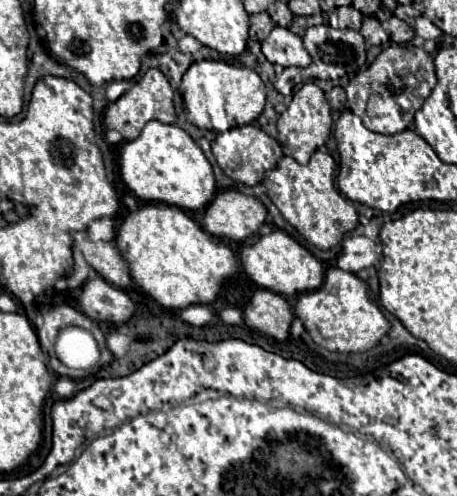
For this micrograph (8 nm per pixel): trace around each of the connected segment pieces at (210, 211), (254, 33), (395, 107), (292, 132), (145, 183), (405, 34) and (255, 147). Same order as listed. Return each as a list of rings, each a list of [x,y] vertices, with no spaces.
[[[224,189],[206,207],[204,229],[214,237],[244,241],[260,229],[264,219],[266,207],[260,199],[234,189]]]
[[[256,13],[250,17],[250,37],[256,41],[264,41],[268,33],[274,29],[274,21],[268,13]]]
[[[390,45],[384,49],[374,63],[360,71],[346,87],[348,107],[362,123],[376,133],[392,135],[400,133],[414,123],[414,113],[422,107],[426,97],[436,85],[436,73],[432,57],[414,45]]]
[[[306,83],[292,99],[288,109],[278,119],[278,141],[282,145],[284,155],[294,157],[298,163],[306,163],[310,155],[322,147],[332,131],[332,117],[330,117],[330,103],[324,97],[324,91],[314,85]]]
[[[148,121],[140,137],[126,141],[120,151],[120,173],[128,189],[142,201],[164,201],[180,209],[202,209],[214,193],[216,181],[212,165],[204,157],[194,139],[178,125],[164,125],[160,121]]]
[[[390,17],[388,23],[390,23],[390,37],[392,37],[392,41],[396,41],[396,43],[408,43],[408,41],[412,41],[414,29],[408,23],[404,23],[398,17]]]
[[[242,125],[242,127],[232,127],[220,135],[216,135],[212,143],[212,153],[222,167],[222,171],[244,185],[258,185],[264,179],[264,173],[268,169],[276,167],[276,155],[274,155],[274,139],[268,137],[260,127],[254,125]]]

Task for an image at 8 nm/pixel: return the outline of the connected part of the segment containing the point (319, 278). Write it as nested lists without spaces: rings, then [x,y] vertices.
[[[276,229],[264,237],[260,237],[254,245],[248,245],[240,253],[244,271],[248,277],[258,283],[264,289],[270,289],[274,293],[280,293],[284,297],[318,289],[324,281],[324,267],[322,263],[300,243],[296,243],[286,231]]]

